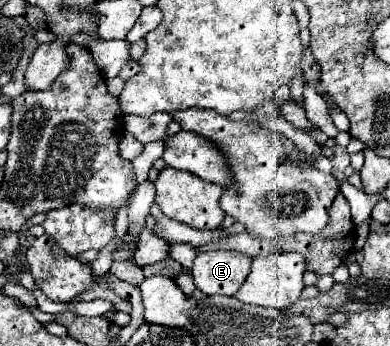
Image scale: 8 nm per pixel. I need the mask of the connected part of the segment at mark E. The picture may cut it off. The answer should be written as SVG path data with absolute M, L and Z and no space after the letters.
M211 250L197 254L191 274L195 286L205 294L233 296L247 278L249 270L251 258L245 254L235 250Z

